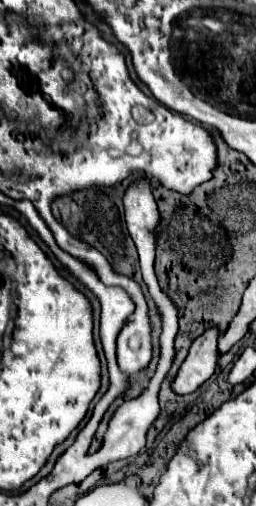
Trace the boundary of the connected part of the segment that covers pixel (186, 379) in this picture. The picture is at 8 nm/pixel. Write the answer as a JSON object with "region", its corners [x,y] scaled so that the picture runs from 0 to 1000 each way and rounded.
{"region":[[[828,642],[773,670],[758,670],[727,713],[711,717],[672,757],[672,769],[695,781],[758,777],[805,749],[828,745],[828,737],[852,725],[852,706],[859,706],[852,698],[859,662],[867,654],[844,642]]]}

